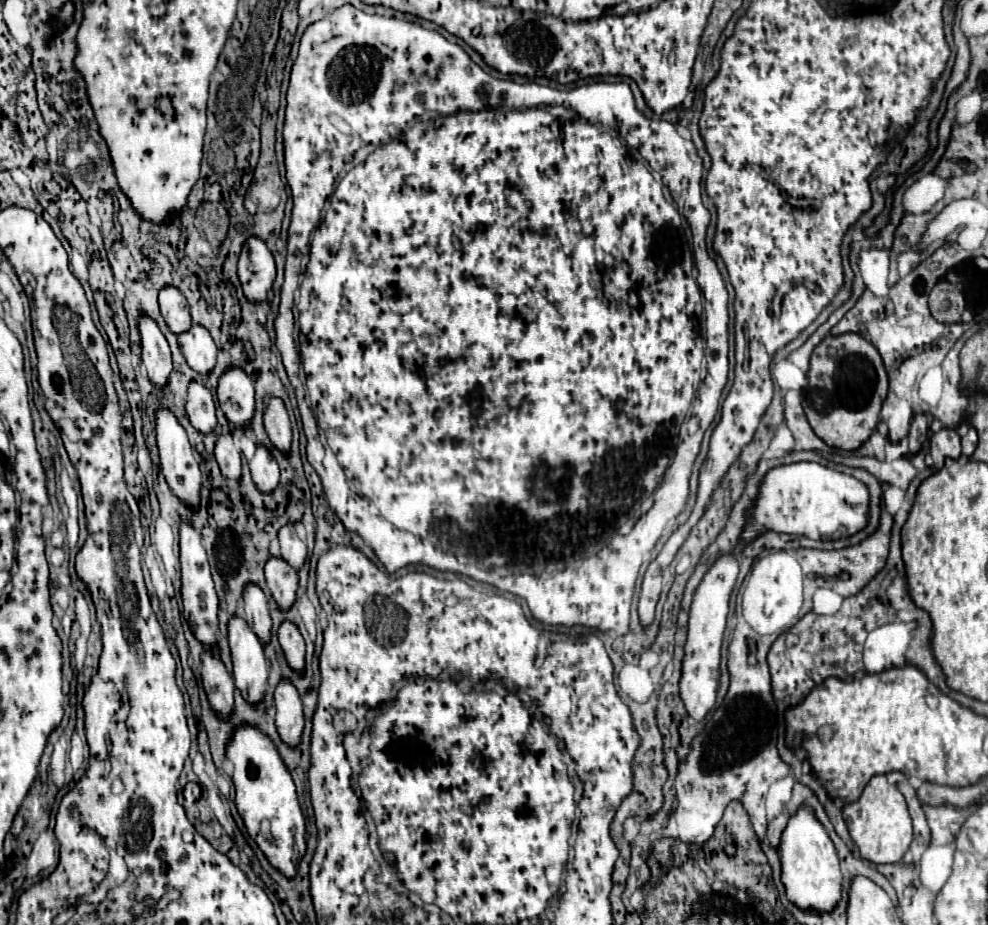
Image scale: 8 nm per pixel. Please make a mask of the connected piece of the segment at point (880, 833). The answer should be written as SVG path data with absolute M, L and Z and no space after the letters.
M883 774L873 776L869 780L869 784L865 786L861 798L843 808L843 818L845 818L845 824L849 828L853 842L859 846L861 858L869 860L873 864L899 862L913 840L911 816L909 816L905 798L897 790L897 786L887 782L887 778Z

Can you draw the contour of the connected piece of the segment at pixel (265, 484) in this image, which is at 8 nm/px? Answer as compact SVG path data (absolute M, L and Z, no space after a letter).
M257 446L255 456L249 460L249 468L251 468L251 476L255 486L263 492L263 494L271 494L277 484L279 484L279 466L275 462L275 458L271 456L271 452L263 446Z

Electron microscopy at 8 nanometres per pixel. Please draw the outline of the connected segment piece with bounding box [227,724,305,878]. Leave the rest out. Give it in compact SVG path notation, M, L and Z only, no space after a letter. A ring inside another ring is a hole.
M247 724L235 728L233 740L227 746L227 758L233 762L233 784L235 784L235 806L239 816L245 822L245 828L249 836L257 842L257 846L263 850L265 858L271 862L273 868L277 868L287 878L295 878L297 866L301 858L305 856L305 818L297 800L295 784L291 780L291 774L287 772L277 748L257 728L249 728ZM261 820L271 822L271 832L275 836L275 842L269 844L261 832L259 824Z

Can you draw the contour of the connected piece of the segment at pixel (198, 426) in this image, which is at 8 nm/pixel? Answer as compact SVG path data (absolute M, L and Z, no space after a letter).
M191 382L185 410L187 410L191 426L197 432L209 434L209 432L215 430L215 426L217 426L215 404L213 404L213 398L211 398L209 390L201 382Z

